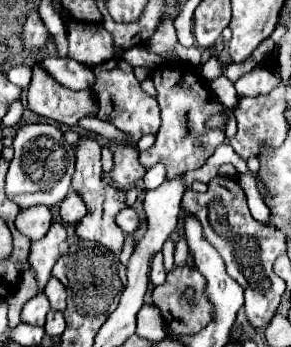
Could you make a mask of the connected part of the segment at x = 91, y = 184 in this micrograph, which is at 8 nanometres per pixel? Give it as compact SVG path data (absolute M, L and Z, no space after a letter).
M81 139L79 145L75 147L77 153L77 163L75 163L75 173L73 173L73 191L77 191L85 205L87 205L87 215L75 225L75 235L79 239L87 239L93 243L99 243L113 251L115 255L121 253L125 245L125 231L115 223L115 217L121 209L127 207L125 203L125 191L115 187L111 181L105 179L103 169L101 169L101 147L93 139Z

